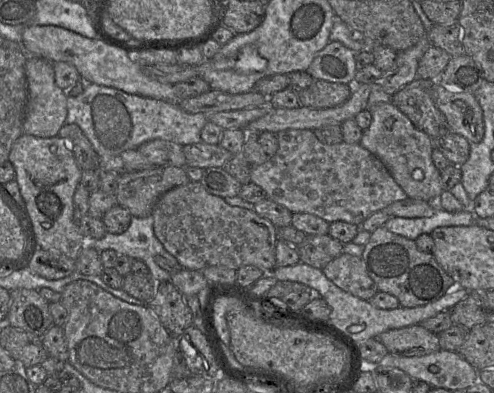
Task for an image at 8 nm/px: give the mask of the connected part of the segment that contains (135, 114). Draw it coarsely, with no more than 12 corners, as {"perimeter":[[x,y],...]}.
{"perimeter":[[87,83],[67,98],[99,156],[201,142],[176,104]]}

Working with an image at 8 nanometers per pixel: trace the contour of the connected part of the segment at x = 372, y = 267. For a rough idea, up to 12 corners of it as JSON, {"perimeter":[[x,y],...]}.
{"perimeter":[[385,227],[361,259],[401,307],[457,290],[432,253]]}

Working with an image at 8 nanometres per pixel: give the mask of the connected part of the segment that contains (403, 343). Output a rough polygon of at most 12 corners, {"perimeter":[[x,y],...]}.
{"perimeter":[[422,325],[375,337],[391,355],[440,350],[438,334]]}

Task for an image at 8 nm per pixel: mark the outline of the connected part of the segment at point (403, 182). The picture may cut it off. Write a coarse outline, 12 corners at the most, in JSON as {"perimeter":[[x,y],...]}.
{"perimeter":[[392,103],[368,110],[359,145],[409,198],[443,192],[433,139]]}

